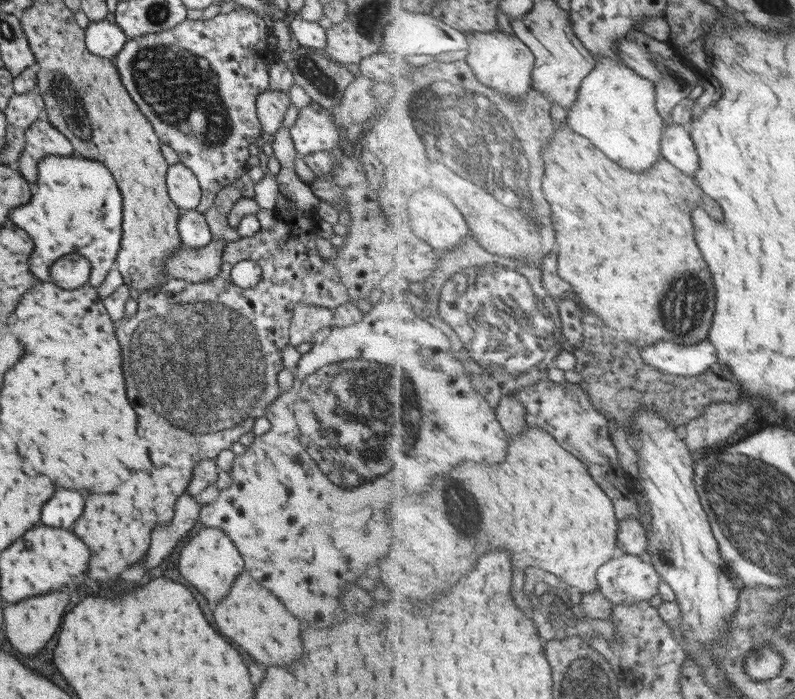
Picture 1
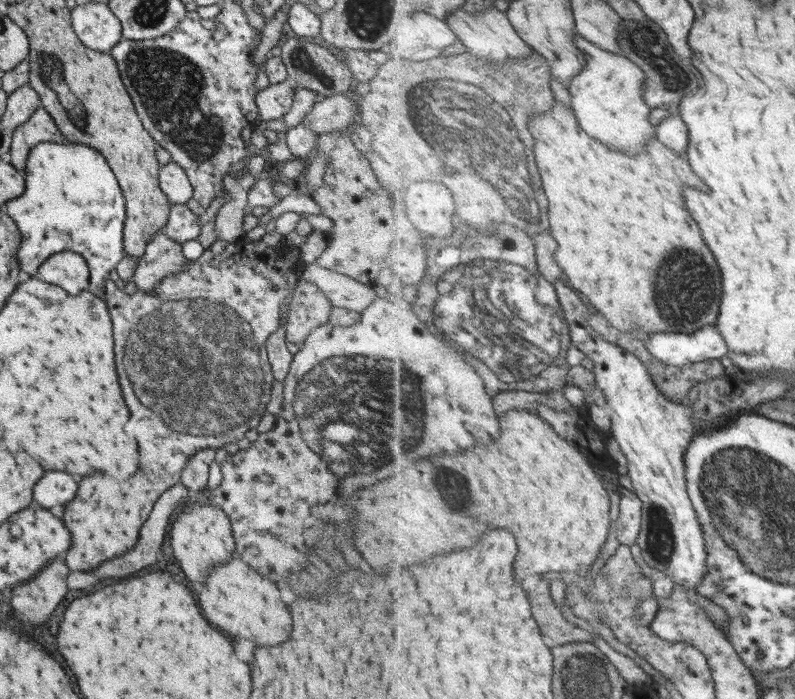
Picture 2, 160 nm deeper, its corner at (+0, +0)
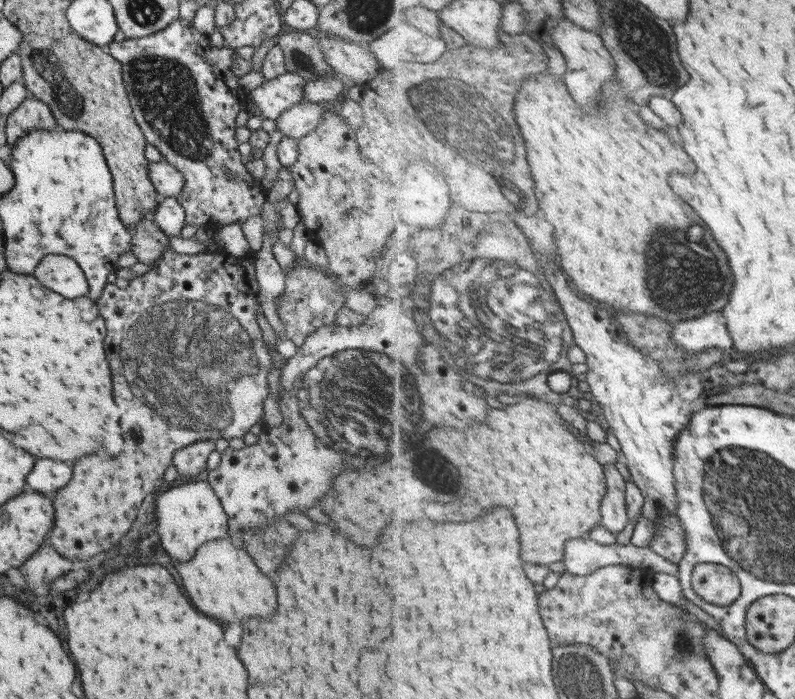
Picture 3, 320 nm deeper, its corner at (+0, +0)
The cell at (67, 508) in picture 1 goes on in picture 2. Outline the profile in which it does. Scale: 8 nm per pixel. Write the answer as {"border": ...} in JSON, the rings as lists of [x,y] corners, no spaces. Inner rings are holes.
{"border":[[[43,472],[33,486],[33,500],[47,510],[71,500],[77,482],[65,472]]]}

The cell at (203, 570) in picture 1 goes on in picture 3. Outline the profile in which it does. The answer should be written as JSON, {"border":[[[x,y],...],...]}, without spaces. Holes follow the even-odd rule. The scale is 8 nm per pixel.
{"border":[[[188,480],[172,486],[167,492],[161,492],[155,498],[153,518],[161,546],[169,556],[181,562],[189,560],[195,554],[195,549],[204,542],[227,536],[227,515],[207,481]]]}

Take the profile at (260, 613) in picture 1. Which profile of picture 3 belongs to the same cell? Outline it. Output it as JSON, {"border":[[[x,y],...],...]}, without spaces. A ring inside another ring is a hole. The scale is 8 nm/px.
{"border":[[[229,536],[204,542],[195,549],[191,560],[173,560],[173,564],[181,578],[183,590],[201,612],[225,622],[239,622],[245,616],[269,618],[269,614],[273,614],[271,610],[275,606],[275,594],[271,582],[245,550],[231,544]]]}

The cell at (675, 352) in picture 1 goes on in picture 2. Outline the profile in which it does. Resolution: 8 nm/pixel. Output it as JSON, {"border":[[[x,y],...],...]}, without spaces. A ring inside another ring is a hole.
{"border":[[[717,325],[703,326],[692,333],[660,331],[654,333],[653,338],[649,339],[648,346],[652,350],[651,356],[666,362],[667,365],[678,366],[678,368],[688,368],[693,363],[723,358],[730,351]]]}

